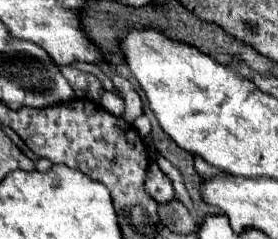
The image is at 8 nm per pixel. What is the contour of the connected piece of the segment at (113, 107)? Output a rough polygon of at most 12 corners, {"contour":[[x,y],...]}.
{"contour":[[105,92],[101,108],[117,118],[125,118],[121,96]]}

